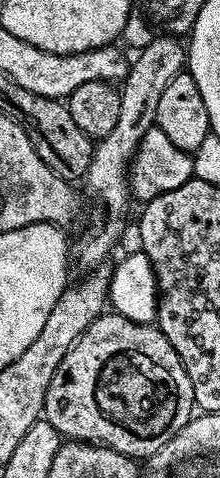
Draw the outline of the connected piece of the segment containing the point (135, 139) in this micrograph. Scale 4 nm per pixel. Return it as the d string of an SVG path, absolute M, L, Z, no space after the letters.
M154 36L150 44L146 44L131 59L128 74L119 87L120 107L118 120L110 131L110 136L99 139L92 152L92 163L86 175L88 190L112 214L120 214L130 203L128 189L128 168L132 165L132 157L136 154L142 136L156 125L158 100L166 84L174 80L186 66L186 46L176 36Z

